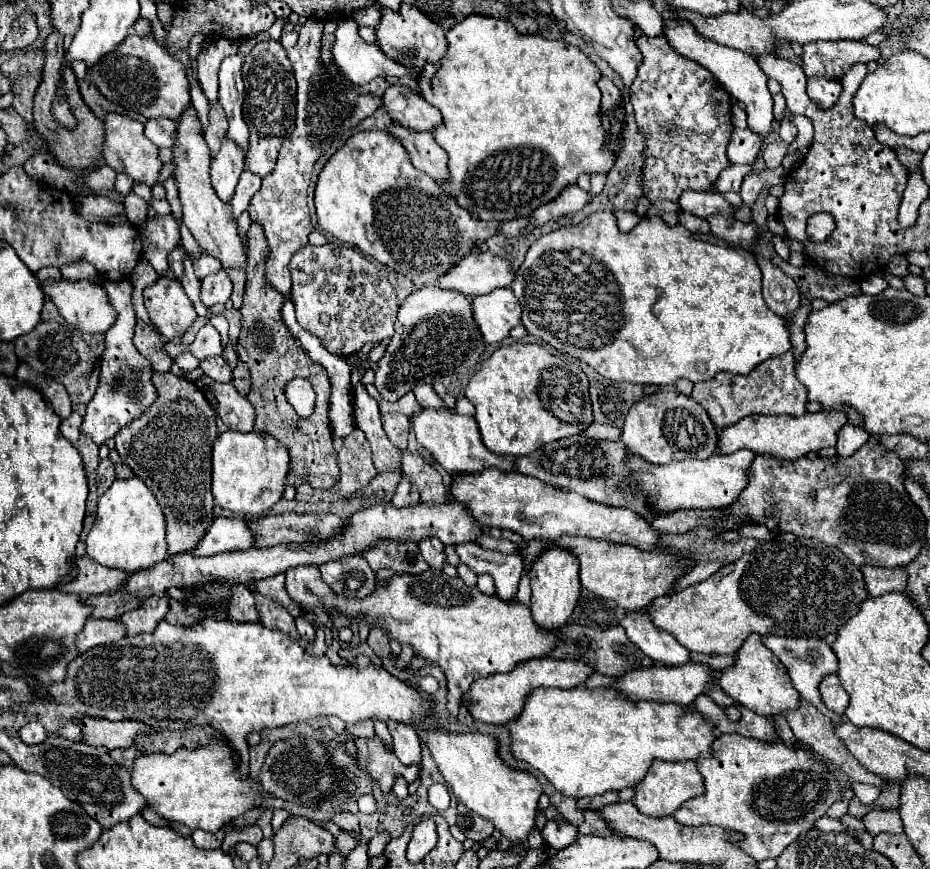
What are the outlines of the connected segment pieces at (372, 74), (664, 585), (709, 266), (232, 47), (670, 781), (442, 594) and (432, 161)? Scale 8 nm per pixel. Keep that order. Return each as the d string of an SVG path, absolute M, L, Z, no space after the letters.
M340 20L338 28L336 28L336 40L332 46L332 66L336 66L336 70L350 80L356 86L364 86L370 80L378 78L378 76L404 76L408 72L412 72L414 76L418 76L418 70L408 70L392 60L388 60L384 56L384 52L380 52L380 48L376 44L368 44L358 36L358 24L352 20Z
M560 536L554 542L548 540L530 540L524 546L518 546L518 554L524 560L526 572L530 572L536 556L544 552L548 546L558 546L568 552L572 552L580 562L580 584L584 590L614 600L620 608L626 612L630 610L642 610L652 604L654 598L664 596L670 592L676 578L680 578L688 570L688 560L680 554L672 554L670 550L650 550L642 552L634 546L622 546L622 544L608 544L602 540L592 538L576 538L576 536Z
M596 212L588 218L584 218L580 224L566 226L560 230L554 230L540 240L536 240L522 266L516 270L516 280L512 282L512 292L520 300L522 306L522 326L528 330L528 334L538 336L552 348L570 354L588 366L592 366L598 374L602 374L608 380L626 380L632 384L674 384L680 378L688 378L692 382L710 380L718 372L732 372L732 374L748 374L752 368L756 368L762 360L770 356L780 356L790 348L790 336L784 324L784 318L776 316L762 298L762 274L760 268L750 252L744 252L736 246L730 246L728 242L710 242L700 236L690 234L684 226L668 226L660 216L648 216L642 218L640 224L630 232L620 232L616 226L614 212Z
M220 37L212 41L206 49L198 54L196 72L198 72L200 86L202 86L209 103L218 100L218 68L220 68L222 60L227 56L236 54L238 47L237 40Z
M654 760L652 766L648 768L646 776L634 786L632 802L646 816L670 816L686 800L690 800L690 798L694 798L694 796L698 796L702 792L704 792L704 778L698 772L694 760L684 760L684 762Z
M296 566L296 568L290 568L288 572L286 572L286 592L288 592L288 596L302 608L302 618L306 618L310 624L314 624L316 628L326 628L326 630L340 630L340 628L344 628L344 626L350 626L352 622L366 622L368 624L368 628L380 628L380 630L384 630L386 634L388 634L388 640L396 640L400 646L412 646L412 650L414 650L414 654L416 656L422 656L426 662L432 662L432 664L438 664L440 668L442 668L442 672L446 674L446 680L448 680L448 726L452 726L452 724L456 724L456 716L458 716L458 708L460 708L460 696L470 688L470 684L476 680L476 678L482 678L482 676L488 676L488 674L496 674L496 672L510 672L518 662L522 662L522 660L530 660L530 658L542 658L542 656L546 656L548 652L550 652L550 648L556 644L556 636L550 636L550 632L544 632L540 626L536 626L534 622L532 622L532 616L530 616L530 608L528 606L522 606L522 604L518 604L516 600L514 602L502 602L498 596L486 596L486 594L482 594L478 588L470 588L470 586L466 586L460 578L450 578L450 576L446 576L446 574L442 574L442 572L434 572L434 570L426 570L426 572L422 572L422 574L394 574L386 584L380 584L378 588L376 588L376 592L374 594L370 594L370 596L366 596L366 598L346 598L346 596L340 596L340 594L336 594L332 588L328 588L328 584L324 584L324 580L322 580L322 576L320 576L320 570L318 570L318 566Z
M396 122L388 124L386 132L390 132L394 138L398 138L398 142L408 152L410 162L418 170L422 170L424 174L428 174L434 180L444 180L448 176L448 168L446 168L448 156L432 140L430 132L414 132L414 130L408 130Z

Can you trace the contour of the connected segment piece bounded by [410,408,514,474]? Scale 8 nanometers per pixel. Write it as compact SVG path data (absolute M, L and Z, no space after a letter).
M424 410L418 412L412 420L412 428L416 432L416 440L434 456L440 466L450 472L480 472L484 468L500 468L504 472L514 470L514 458L512 456L496 456L494 452L488 452L484 448L484 442L480 440L480 430L474 418L460 416L452 410Z

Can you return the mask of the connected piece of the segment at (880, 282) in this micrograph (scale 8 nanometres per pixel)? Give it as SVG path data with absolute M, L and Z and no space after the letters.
M868 276L866 280L860 282L860 288L862 288L862 294L880 294L888 288L888 282L884 280L884 276Z

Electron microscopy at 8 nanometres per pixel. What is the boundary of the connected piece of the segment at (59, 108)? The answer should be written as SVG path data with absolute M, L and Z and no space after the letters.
M64 100L56 102L56 108L54 108L54 118L56 118L62 126L66 126L66 128L72 128L72 126L76 124L76 120L74 120L74 116L70 114L70 108L68 108L68 104L66 104Z

